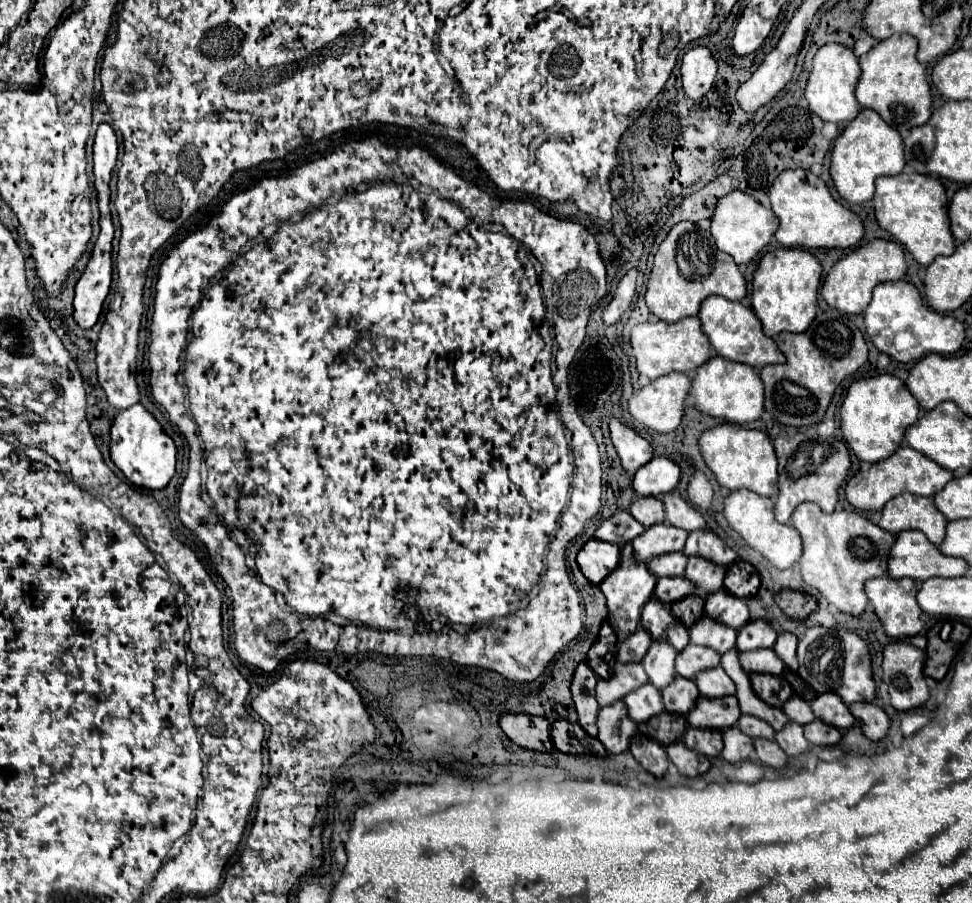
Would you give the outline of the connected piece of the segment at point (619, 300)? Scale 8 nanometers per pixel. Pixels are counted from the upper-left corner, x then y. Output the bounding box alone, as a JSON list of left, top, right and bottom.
[602,268,638,324]

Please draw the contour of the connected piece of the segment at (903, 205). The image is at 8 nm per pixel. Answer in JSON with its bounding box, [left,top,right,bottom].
[874,174,954,266]

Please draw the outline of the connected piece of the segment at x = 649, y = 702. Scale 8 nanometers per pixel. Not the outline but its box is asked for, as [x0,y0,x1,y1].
[624,684,664,724]

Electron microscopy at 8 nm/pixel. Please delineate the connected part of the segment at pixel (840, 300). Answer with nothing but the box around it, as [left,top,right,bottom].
[822,240,906,314]

